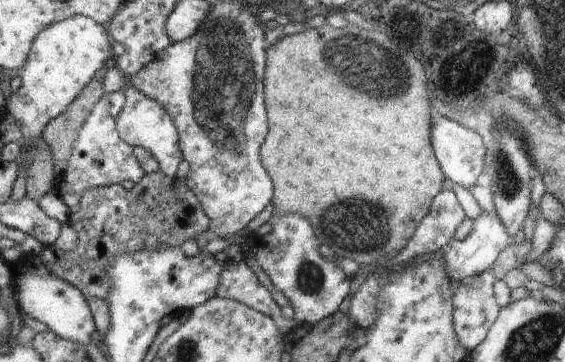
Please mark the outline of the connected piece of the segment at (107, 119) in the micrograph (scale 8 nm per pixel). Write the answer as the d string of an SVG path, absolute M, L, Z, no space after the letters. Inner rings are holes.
M124 90L105 95L92 107L86 123L78 131L78 139L72 147L66 172L58 178L55 185L57 197L68 207L69 213L76 213L80 207L82 191L90 187L108 187L108 185L140 182L145 172L136 161L132 146L120 139L115 124L118 113L124 108L126 97Z

